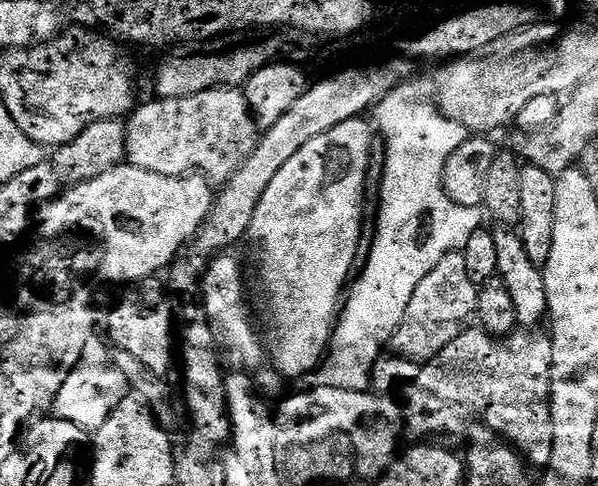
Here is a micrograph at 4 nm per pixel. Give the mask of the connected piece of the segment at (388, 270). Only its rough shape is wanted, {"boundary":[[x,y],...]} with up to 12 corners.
{"boundary":[[416,79],[375,106],[380,214],[330,346],[375,366],[426,275],[481,228],[445,189],[470,136]]}

